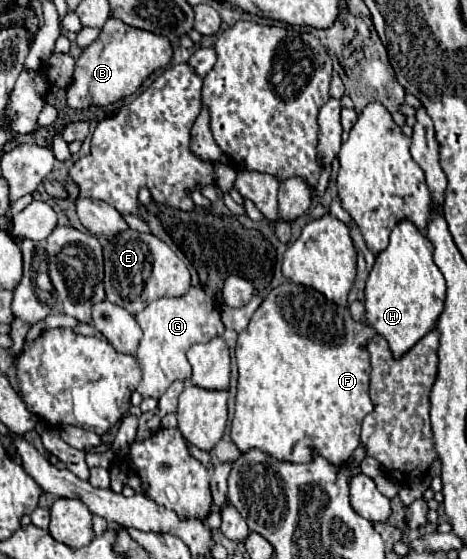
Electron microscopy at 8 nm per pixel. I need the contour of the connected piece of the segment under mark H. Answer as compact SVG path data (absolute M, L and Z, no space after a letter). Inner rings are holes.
M404 221L390 233L388 247L376 257L376 263L366 281L364 323L386 339L392 357L400 359L414 343L430 333L442 313L446 283L440 269L432 261L432 245L422 231Z

